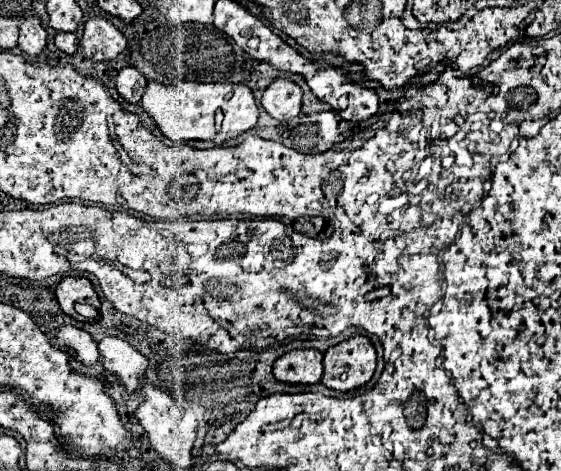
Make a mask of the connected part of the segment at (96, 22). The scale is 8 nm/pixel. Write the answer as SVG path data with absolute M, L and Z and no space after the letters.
M92 16L84 22L82 50L96 62L116 58L126 48L126 36L104 16Z

